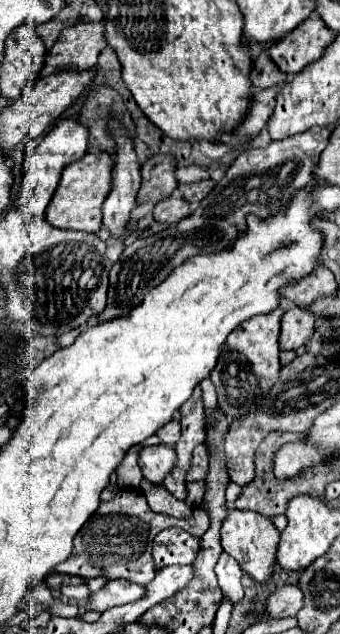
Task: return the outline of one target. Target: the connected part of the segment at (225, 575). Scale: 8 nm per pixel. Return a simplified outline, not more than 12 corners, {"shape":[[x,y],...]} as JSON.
{"shape":[[229,554],[215,566],[219,588],[229,602],[243,600],[241,568]]}

